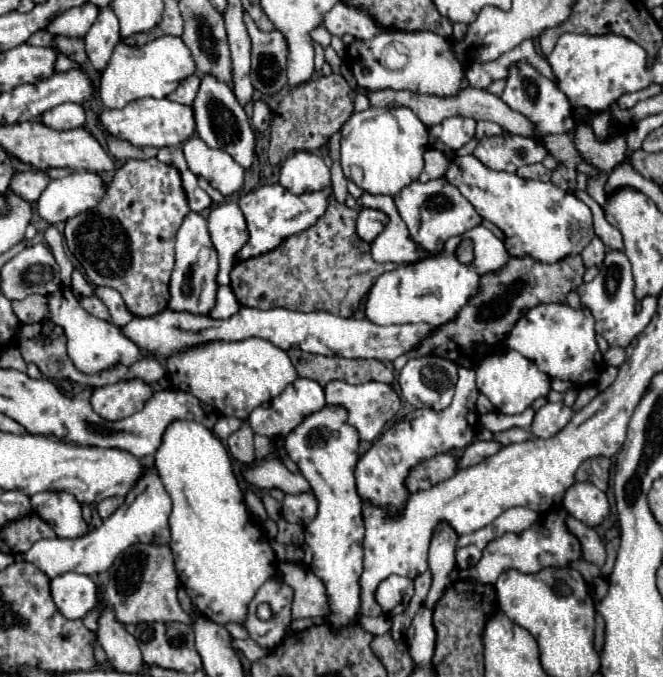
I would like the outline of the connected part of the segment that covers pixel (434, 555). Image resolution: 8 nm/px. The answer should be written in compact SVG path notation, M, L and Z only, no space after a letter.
M446 522L438 524L438 528L434 530L434 536L430 542L430 556L428 556L428 568L432 572L432 586L424 602L424 606L430 610L442 598L442 592L446 592L446 588L452 584L450 572L456 568L456 562L454 562L456 540L458 540L458 534Z

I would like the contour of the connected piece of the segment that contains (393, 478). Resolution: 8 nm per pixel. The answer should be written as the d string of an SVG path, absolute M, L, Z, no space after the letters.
M458 368L458 382L456 382L456 394L452 404L442 410L434 412L430 408L412 410L406 416L398 418L374 444L372 448L358 460L356 466L356 488L360 498L372 500L374 504L380 504L392 512L402 510L404 502L408 500L408 490L404 488L404 478L408 470L418 464L420 460L432 458L442 452L466 448L470 442L476 440L476 434L480 430L478 414L476 414L476 374L472 368Z

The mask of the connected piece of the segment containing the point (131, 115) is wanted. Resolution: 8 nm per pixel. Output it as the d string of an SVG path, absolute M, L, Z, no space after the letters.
M142 98L142 100L130 102L126 108L120 108L120 110L104 110L98 116L98 122L108 134L116 138L124 138L134 146L154 146L154 148L184 144L196 130L192 106L174 104L172 100L166 100L166 98L162 100Z

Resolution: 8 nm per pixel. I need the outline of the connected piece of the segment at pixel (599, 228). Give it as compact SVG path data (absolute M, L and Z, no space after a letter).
M574 192L594 214L594 230L596 230L596 236L602 238L602 242L610 248L610 250L624 250L624 240L622 240L622 232L618 232L618 228L614 228L612 224L606 222L604 218L604 210L586 194L586 192Z

